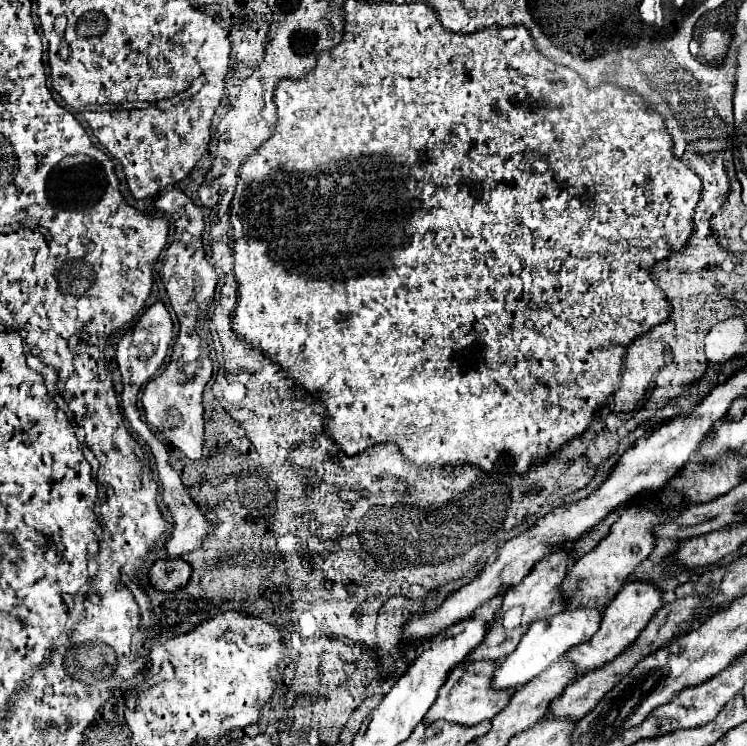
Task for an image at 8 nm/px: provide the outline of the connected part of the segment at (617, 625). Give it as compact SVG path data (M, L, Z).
M629 581L621 587L621 591L615 595L615 599L605 607L605 615L601 621L599 631L587 641L577 647L573 647L567 657L579 665L579 671L593 671L595 667L601 667L603 663L615 659L623 647L631 645L641 629L649 623L651 615L661 607L661 591L653 581Z

